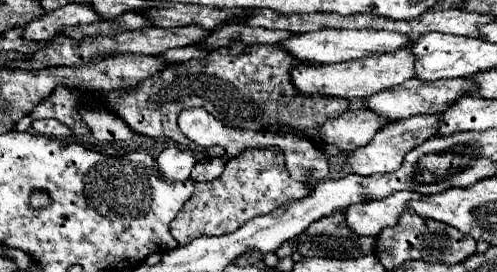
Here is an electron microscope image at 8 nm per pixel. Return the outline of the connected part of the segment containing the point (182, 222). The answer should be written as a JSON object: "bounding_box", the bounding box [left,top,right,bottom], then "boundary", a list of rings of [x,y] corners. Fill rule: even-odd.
{"bounding_box":[170,147,308,247],"boundary":[[[276,147],[244,149],[238,157],[226,163],[224,173],[218,179],[194,183],[194,187],[194,195],[170,223],[170,233],[180,247],[202,235],[226,235],[238,231],[246,221],[258,215],[268,215],[280,205],[308,195],[308,185],[292,181],[284,165],[284,155]]]}

